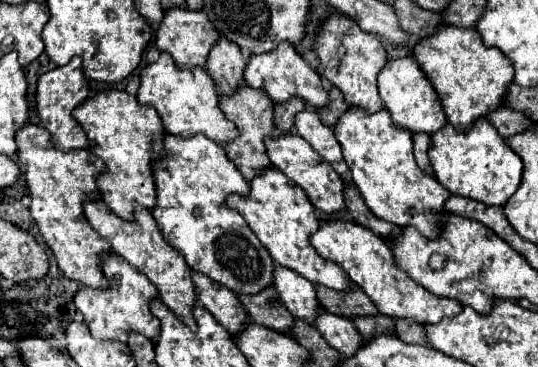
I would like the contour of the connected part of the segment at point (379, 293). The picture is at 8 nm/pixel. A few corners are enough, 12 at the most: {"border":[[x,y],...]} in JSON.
{"border":[[325,220],[311,246],[335,260],[381,314],[437,324],[437,298],[369,228]]}

